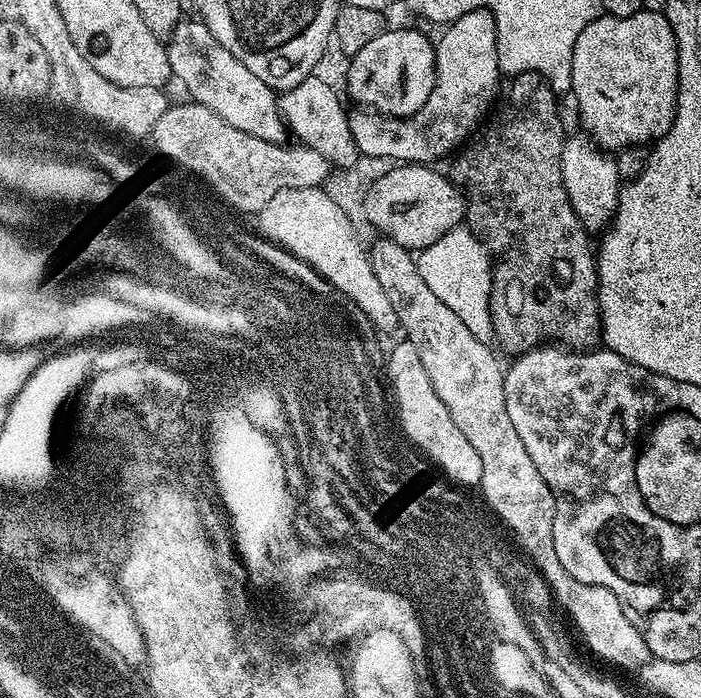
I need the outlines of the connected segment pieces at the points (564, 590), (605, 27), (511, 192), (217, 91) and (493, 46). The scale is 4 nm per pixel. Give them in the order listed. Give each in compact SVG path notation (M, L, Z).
M376 238L372 248L370 244L367 253L370 266L374 270L374 278L382 282L382 290L386 290L386 298L390 298L390 306L394 306L400 319L399 327L402 332L404 328L403 335L412 343L414 350L418 350L418 358L422 358L422 366L426 366L426 374L430 374L430 383L434 386L438 398L442 398L442 406L450 410L450 418L454 418L454 426L458 426L458 430L466 434L466 442L470 442L470 446L478 450L478 458L482 458L482 478L478 488L479 491L484 491L483 503L499 517L507 531L518 541L519 547L531 557L548 587L556 584L551 592L554 594L560 592L560 596L564 596L564 603L559 607L567 615L576 616L576 620L579 620L580 627L584 628L584 634L587 633L588 640L592 642L591 655L609 665L619 660L616 668L620 670L624 670L627 664L638 664L644 659L644 651L648 647L642 634L634 626L634 622L626 618L626 610L622 610L622 602L618 602L618 598L614 598L614 594L610 594L610 590L602 586L580 588L580 582L572 584L572 580L564 576L564 570L560 572L562 562L558 562L558 554L554 554L556 499L550 486L542 478L542 474L538 474L538 466L534 466L530 454L526 454L526 446L522 446L522 438L518 438L514 425L510 423L510 414L506 414L505 369L502 364L500 368L495 354L488 349L489 345L474 338L474 334L466 330L462 318L458 318L458 314L454 314L454 310L450 310L450 306L441 302L434 295L434 290L430 290L430 286L426 286L426 281L422 279L422 274L416 265L416 256L409 249L398 246L398 242L393 240Z
M643 11L638 14L630 14L630 18L618 18L601 14L574 42L574 62L572 63L572 90L571 99L576 99L576 108L580 111L580 120L584 123L583 131L591 136L601 148L605 150L619 150L622 148L634 148L648 146L664 137L670 130L670 126L676 117L676 103L678 102L678 46L674 38L674 30L670 26L667 16L663 12Z
M517 72L511 80L508 93L507 88L503 93L504 105L491 113L492 121L490 116L479 129L480 137L476 141L473 139L455 153L456 161L450 171L452 183L459 184L464 193L467 227L496 259L492 269L492 293L488 295L492 335L495 343L500 343L511 354L529 352L549 342L573 350L592 350L602 340L596 252L593 241L592 244L588 241L588 229L578 214L574 214L574 206L570 206L562 182L562 146L566 131L556 105L558 93L540 72Z
M181 19L180 25L167 37L166 47L174 80L192 95L189 97L195 103L214 110L214 114L230 122L234 130L254 134L254 138L262 138L262 142L283 144L289 139L290 132L280 115L277 93L266 86L262 78L246 70L246 66L242 66L242 62L238 62L238 58L234 58L226 46L216 41L203 20Z
M486 8L472 10L470 14L462 14L462 18L451 21L445 28L448 29L445 32L443 29L438 36L442 54L436 57L434 90L430 90L430 98L426 98L426 102L422 102L422 106L413 116L384 116L380 112L365 110L359 106L353 107L348 112L350 132L356 143L356 151L361 157L369 156L372 160L392 160L388 162L405 164L435 165L437 163L435 160L442 159L447 152L455 153L469 139L468 131L472 127L475 129L485 119L489 109L493 107L492 99L495 98L496 91L498 91L497 96L501 91L502 73L498 66L496 23L492 13Z

